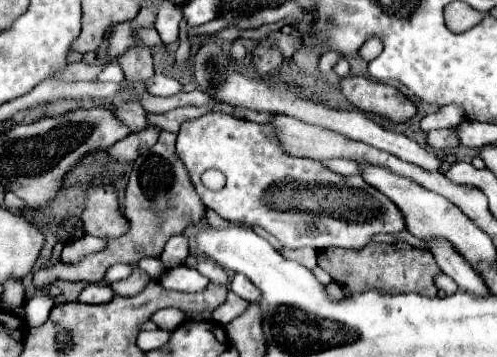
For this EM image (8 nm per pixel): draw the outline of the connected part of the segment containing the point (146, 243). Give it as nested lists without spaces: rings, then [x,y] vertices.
[[[161,131],[159,141],[147,151],[145,157],[139,157],[133,163],[133,171],[127,183],[125,193],[125,217],[131,223],[129,233],[125,233],[119,239],[109,239],[107,247],[101,253],[95,253],[87,259],[83,259],[77,265],[67,267],[65,263],[57,263],[53,267],[41,269],[35,273],[35,287],[45,289],[57,279],[67,281],[87,281],[87,283],[99,283],[103,281],[105,271],[115,263],[137,263],[143,257],[159,257],[169,237],[183,233],[183,229],[191,223],[197,223],[205,215],[205,205],[199,199],[187,169],[179,161],[175,153],[175,133]]]

